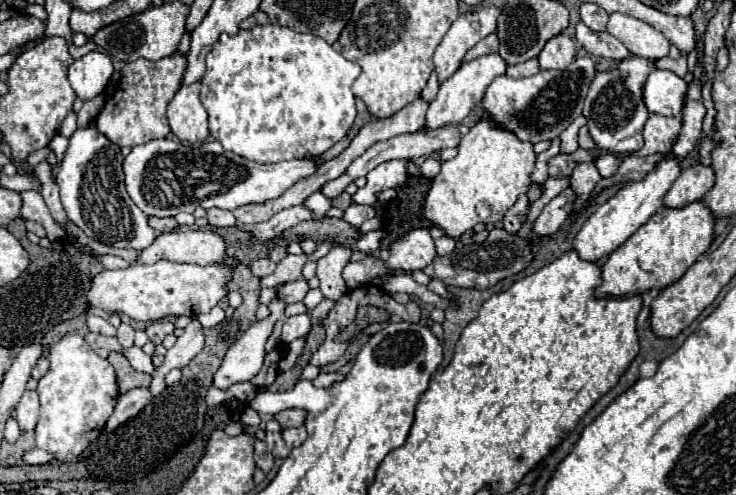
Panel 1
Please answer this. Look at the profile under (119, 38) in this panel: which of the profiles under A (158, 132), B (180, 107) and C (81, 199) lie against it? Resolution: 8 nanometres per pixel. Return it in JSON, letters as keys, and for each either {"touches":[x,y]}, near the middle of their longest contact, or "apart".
{"A":{"touches":[149,59]},"B":"apart","C":"apart"}

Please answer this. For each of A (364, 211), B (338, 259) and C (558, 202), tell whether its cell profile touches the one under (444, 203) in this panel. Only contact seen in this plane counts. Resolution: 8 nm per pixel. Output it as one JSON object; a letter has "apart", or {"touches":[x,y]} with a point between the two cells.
{"A":"apart","B":"apart","C":"apart"}

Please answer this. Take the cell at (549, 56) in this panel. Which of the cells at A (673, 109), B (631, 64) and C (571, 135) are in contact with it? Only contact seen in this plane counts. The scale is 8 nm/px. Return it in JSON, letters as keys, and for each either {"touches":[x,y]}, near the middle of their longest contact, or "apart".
{"A":"apart","B":"apart","C":"apart"}

